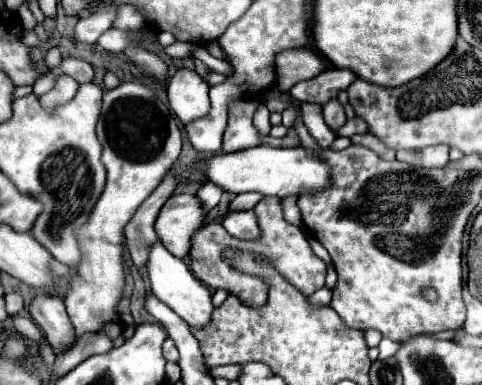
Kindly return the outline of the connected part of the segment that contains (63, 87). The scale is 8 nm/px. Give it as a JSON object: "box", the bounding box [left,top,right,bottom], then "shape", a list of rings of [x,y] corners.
{"box":[40,74,80,114],"shape":[[[66,74],[58,76],[54,88],[52,88],[50,92],[46,92],[46,94],[40,96],[40,104],[42,104],[42,108],[44,108],[46,112],[52,114],[52,112],[56,110],[56,106],[70,102],[70,100],[76,96],[78,86],[80,86],[80,84],[78,84],[72,76],[66,76]]]}

